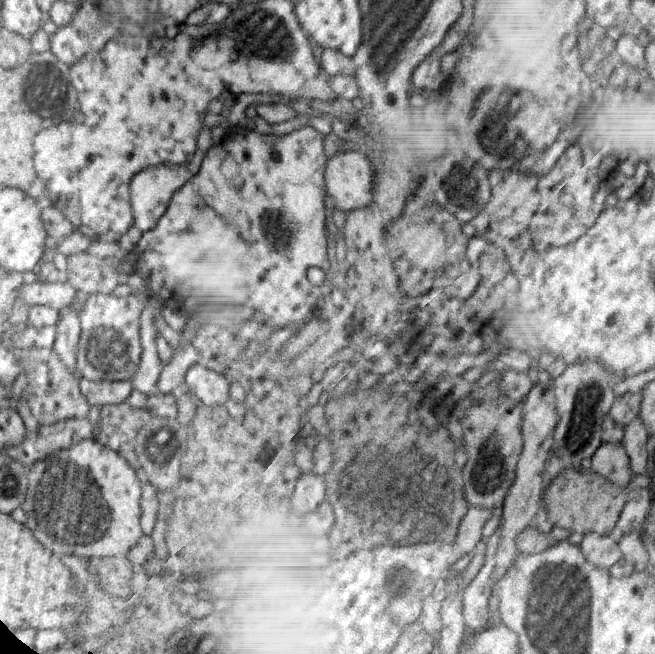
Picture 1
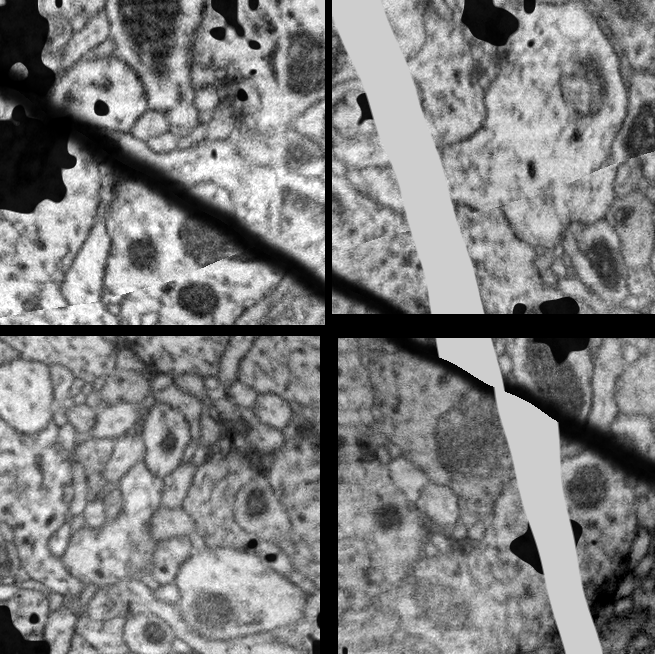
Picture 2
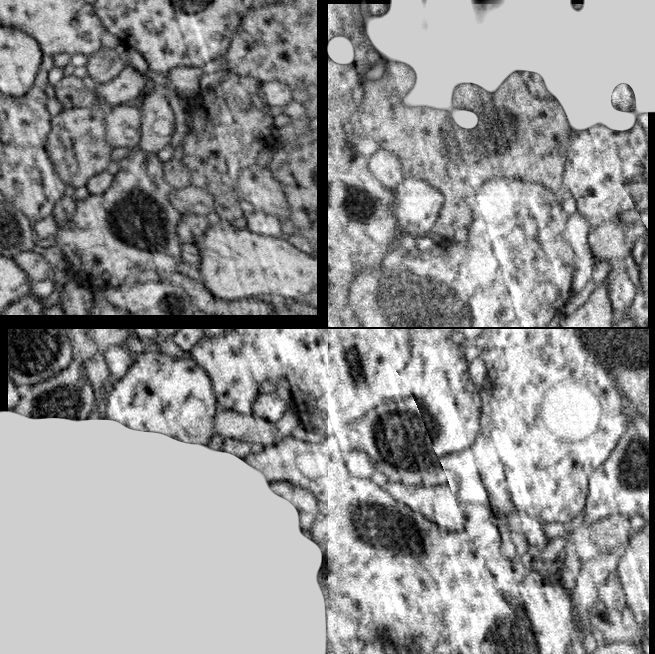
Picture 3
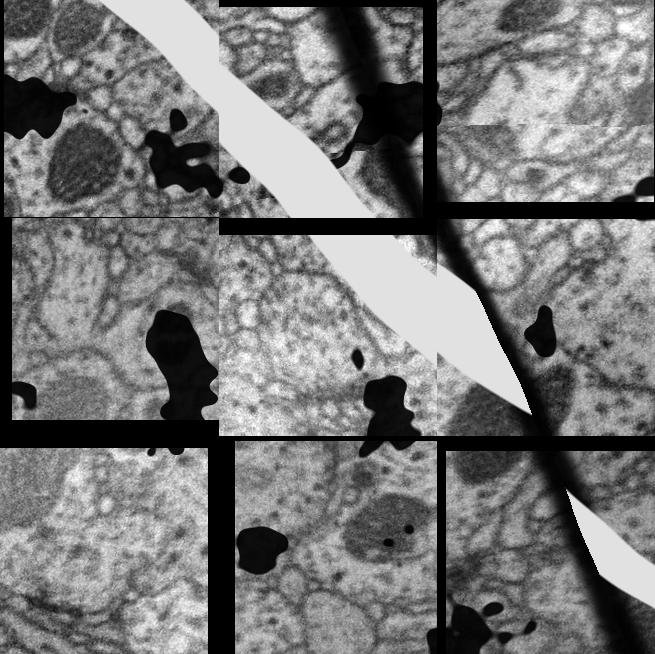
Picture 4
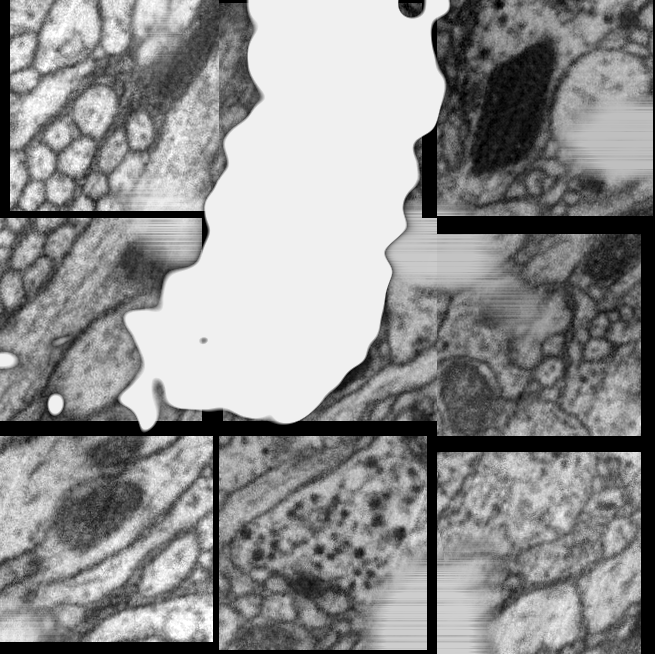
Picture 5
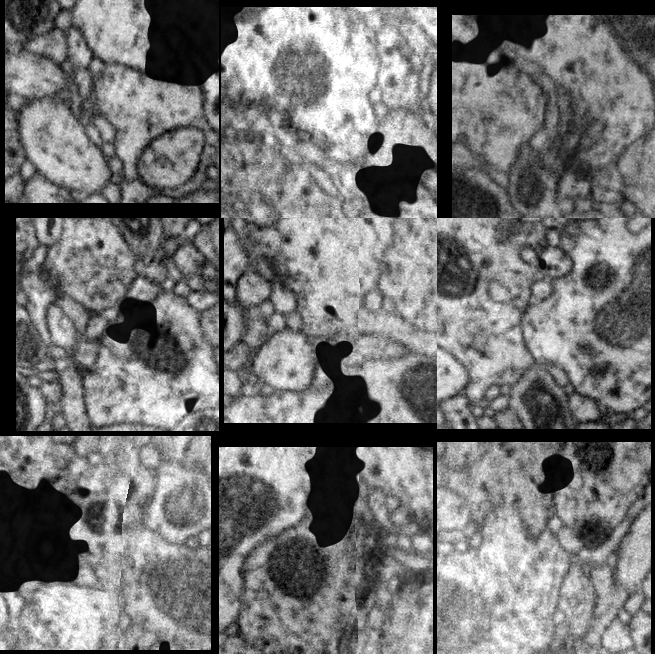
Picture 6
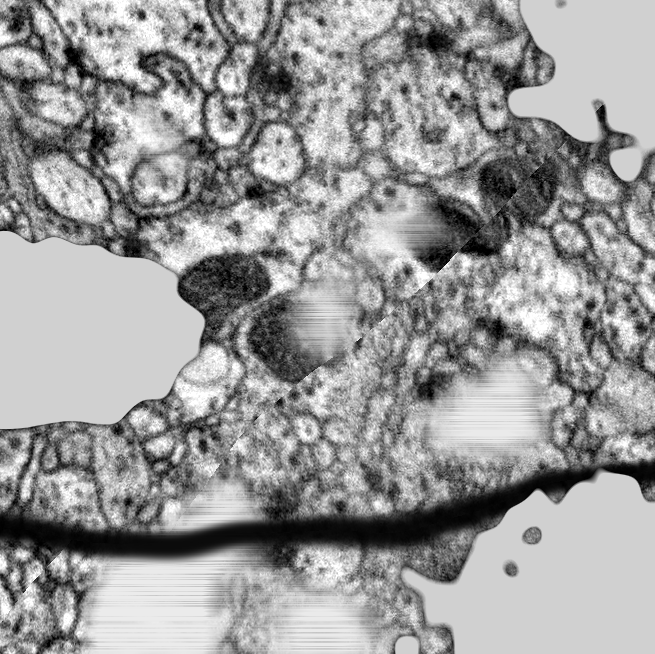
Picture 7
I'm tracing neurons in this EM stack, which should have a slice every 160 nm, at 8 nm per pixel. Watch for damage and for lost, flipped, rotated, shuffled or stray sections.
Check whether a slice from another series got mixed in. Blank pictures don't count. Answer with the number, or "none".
5

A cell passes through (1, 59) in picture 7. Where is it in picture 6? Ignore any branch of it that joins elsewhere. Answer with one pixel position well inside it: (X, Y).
(53, 45)

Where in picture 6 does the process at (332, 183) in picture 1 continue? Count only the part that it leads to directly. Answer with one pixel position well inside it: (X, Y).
(286, 360)

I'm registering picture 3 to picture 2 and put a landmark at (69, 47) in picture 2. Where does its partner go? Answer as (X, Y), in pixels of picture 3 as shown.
(135, 347)

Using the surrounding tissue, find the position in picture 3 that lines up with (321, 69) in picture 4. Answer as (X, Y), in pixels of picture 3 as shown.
(87, 28)

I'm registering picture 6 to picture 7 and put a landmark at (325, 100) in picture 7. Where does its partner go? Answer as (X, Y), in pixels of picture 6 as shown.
(339, 298)

